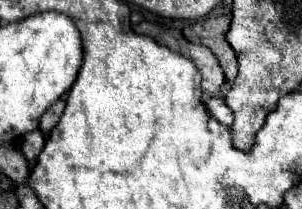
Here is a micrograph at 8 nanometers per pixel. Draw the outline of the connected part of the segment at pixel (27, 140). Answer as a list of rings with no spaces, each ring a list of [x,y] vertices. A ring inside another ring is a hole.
[[[34,130],[30,134],[26,134],[22,138],[22,154],[32,162],[38,158],[38,154],[42,152],[44,148],[44,134],[40,130]]]

